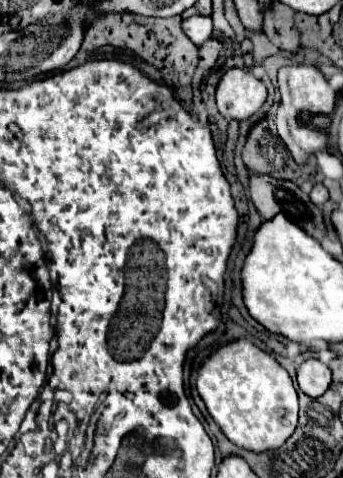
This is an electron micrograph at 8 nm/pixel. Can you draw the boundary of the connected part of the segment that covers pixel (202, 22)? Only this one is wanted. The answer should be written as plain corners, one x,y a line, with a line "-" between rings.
190,16
182,22
182,30
194,44
202,44
212,34
212,20
210,16

